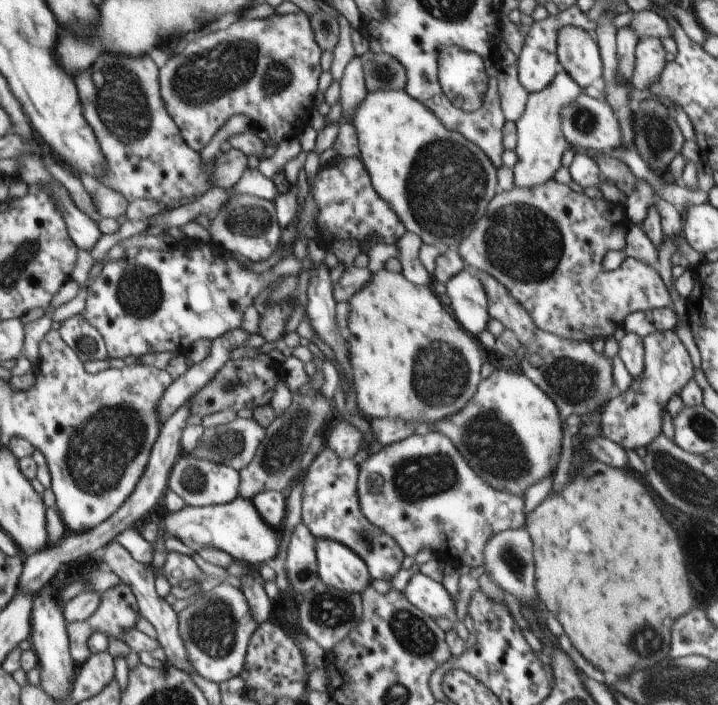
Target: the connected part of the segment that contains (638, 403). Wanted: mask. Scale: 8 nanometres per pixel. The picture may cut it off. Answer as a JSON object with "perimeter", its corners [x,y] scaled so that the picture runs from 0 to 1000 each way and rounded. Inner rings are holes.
{"perimeter":[[[914,470],[896,478],[898,494],[898,525],[887,542],[879,542],[877,549],[862,562],[848,567],[837,587],[837,613],[841,620],[868,633],[870,637],[884,638],[889,634],[901,634],[922,610],[922,589],[929,582],[928,574],[935,563],[946,560],[958,540],[968,533],[968,522],[960,499],[950,488],[943,472],[936,470]]]}

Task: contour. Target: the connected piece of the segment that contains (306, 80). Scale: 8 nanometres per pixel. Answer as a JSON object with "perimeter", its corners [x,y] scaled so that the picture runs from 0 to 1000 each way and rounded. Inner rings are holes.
{"perimeter":[[[423,16],[376,21],[362,28],[337,26],[315,43],[265,57],[256,71],[248,65],[248,74],[242,74],[226,94],[226,142],[231,143],[231,153],[245,172],[259,204],[277,217],[290,207],[301,184],[326,163],[343,163],[355,180],[370,184],[380,204],[386,206],[400,196],[414,194],[429,177],[433,157],[440,152],[439,133],[450,104],[446,95],[448,74],[433,28]]]}

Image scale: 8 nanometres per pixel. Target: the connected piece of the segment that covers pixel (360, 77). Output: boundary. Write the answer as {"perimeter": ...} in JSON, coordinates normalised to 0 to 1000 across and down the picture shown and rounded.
{"perimeter":[[[494,78],[481,96],[479,108],[474,116],[475,129],[472,148],[475,150],[476,170],[487,170],[494,155],[513,133],[508,121],[507,98],[503,82]]]}

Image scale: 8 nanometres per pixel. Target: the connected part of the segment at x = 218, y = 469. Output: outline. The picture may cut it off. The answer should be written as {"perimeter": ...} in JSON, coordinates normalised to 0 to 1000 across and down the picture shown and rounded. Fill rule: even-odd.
{"perimeter":[[[252,644],[234,679],[233,692],[252,704],[259,716],[283,719],[315,715],[333,704],[336,675],[333,668],[313,658],[279,651],[273,645]]]}

